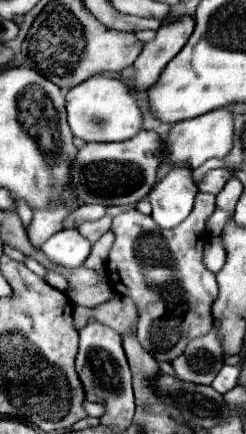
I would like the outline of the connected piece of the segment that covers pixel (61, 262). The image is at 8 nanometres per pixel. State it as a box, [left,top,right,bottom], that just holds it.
[40,230,92,270]

